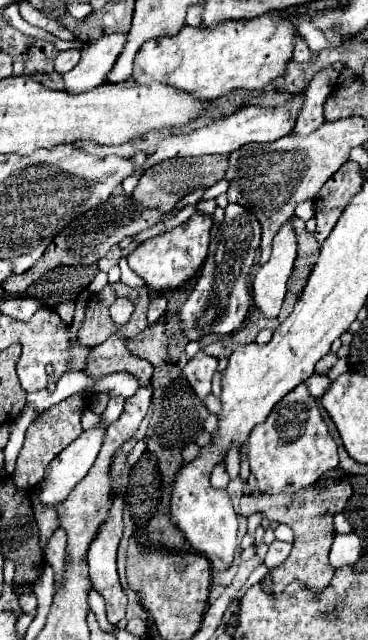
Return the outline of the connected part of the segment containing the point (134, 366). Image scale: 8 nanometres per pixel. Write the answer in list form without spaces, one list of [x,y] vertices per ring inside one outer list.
[[[114,334],[100,346],[92,348],[86,366],[86,374],[92,378],[100,378],[112,372],[130,372],[138,378],[142,386],[150,384],[152,370],[154,368],[150,362],[146,362],[140,356],[132,356],[130,350],[126,348],[126,340],[114,338]]]

